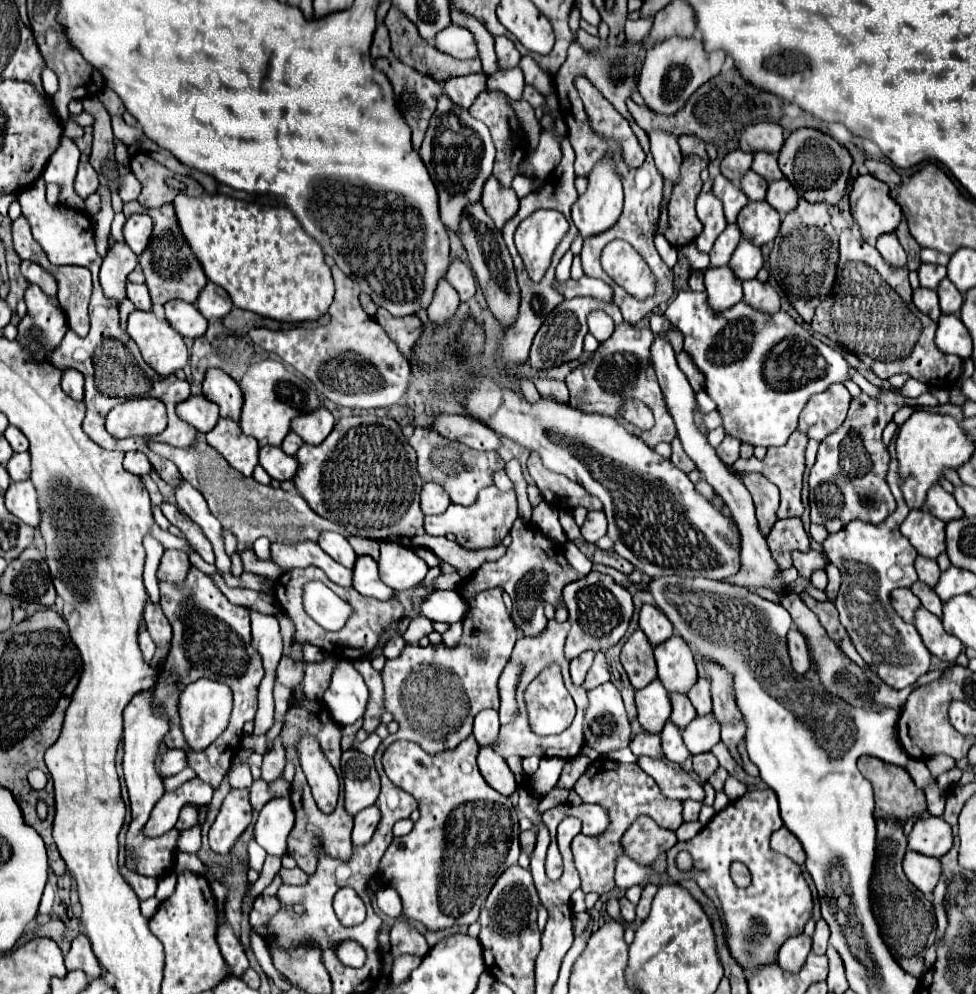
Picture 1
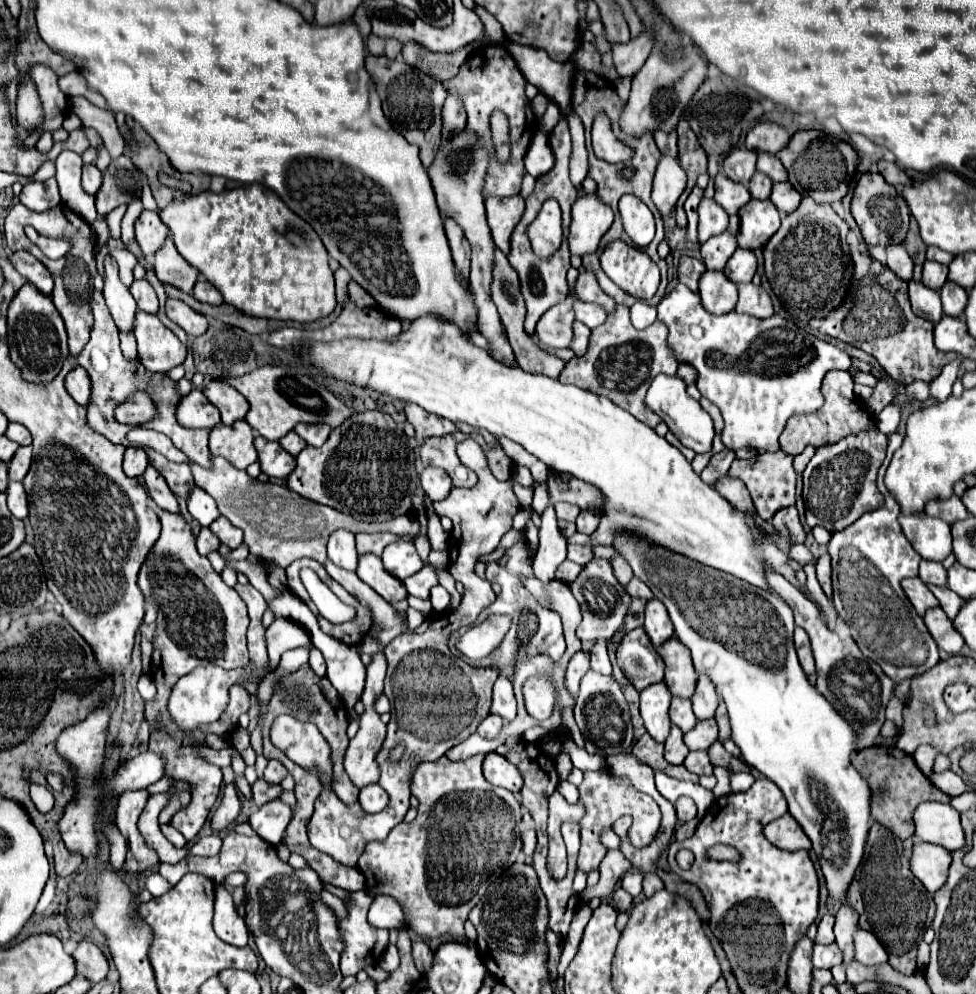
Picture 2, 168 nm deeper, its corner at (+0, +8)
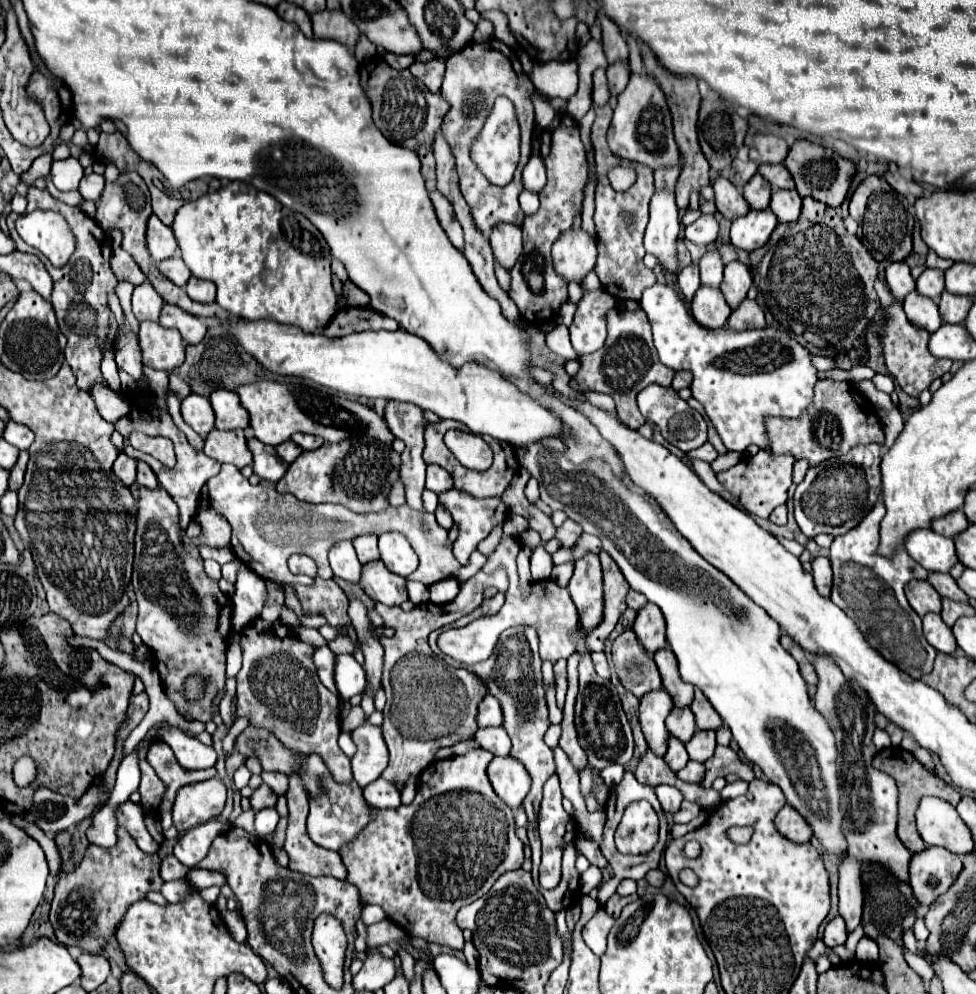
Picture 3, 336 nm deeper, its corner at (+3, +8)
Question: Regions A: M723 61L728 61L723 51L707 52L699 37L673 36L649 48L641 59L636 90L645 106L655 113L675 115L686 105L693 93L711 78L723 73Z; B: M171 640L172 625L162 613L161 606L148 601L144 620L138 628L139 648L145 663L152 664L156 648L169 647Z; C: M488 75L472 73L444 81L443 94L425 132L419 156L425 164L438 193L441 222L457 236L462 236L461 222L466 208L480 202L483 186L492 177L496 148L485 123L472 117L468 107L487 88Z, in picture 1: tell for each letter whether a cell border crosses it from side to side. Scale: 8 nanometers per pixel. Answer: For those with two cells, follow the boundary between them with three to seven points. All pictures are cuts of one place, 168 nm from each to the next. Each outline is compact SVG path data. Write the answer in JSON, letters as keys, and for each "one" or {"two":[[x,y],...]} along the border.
{"A":"one","B":{"two":[[143,620],[146,631],[156,647]]},"C":{"two":[[443,93],[458,106],[467,109]]}}

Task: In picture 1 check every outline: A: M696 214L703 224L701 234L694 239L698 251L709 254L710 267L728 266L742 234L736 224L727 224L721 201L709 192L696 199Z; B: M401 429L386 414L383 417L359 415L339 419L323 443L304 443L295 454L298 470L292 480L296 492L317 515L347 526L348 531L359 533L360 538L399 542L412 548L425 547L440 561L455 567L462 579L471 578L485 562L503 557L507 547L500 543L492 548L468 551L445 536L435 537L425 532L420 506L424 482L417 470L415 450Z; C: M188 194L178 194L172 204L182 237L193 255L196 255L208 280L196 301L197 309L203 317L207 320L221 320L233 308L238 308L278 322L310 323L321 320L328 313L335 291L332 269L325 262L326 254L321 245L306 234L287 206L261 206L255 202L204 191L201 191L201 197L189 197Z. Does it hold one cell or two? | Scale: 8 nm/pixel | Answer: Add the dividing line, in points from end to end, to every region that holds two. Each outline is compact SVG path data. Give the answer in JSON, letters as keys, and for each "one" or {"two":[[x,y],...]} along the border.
{"A":{"two":[[728,224],[716,237],[708,251],[709,253]]},"B":"one","C":{"two":[[208,282],[211,281],[218,284],[227,293],[234,307]]}}

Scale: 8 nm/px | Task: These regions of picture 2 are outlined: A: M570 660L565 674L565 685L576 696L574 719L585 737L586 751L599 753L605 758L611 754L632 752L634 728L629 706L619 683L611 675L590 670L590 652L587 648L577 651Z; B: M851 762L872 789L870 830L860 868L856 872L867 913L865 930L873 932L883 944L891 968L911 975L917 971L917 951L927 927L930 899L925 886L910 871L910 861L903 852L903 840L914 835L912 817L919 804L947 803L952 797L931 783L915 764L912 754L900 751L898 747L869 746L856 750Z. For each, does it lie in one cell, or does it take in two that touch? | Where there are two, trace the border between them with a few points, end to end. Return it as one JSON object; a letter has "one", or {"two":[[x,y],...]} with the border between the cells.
{"A":{"two":[[589,669],[580,679],[576,695]]},"B":{"two":[[871,821],[880,822],[902,840]]}}

